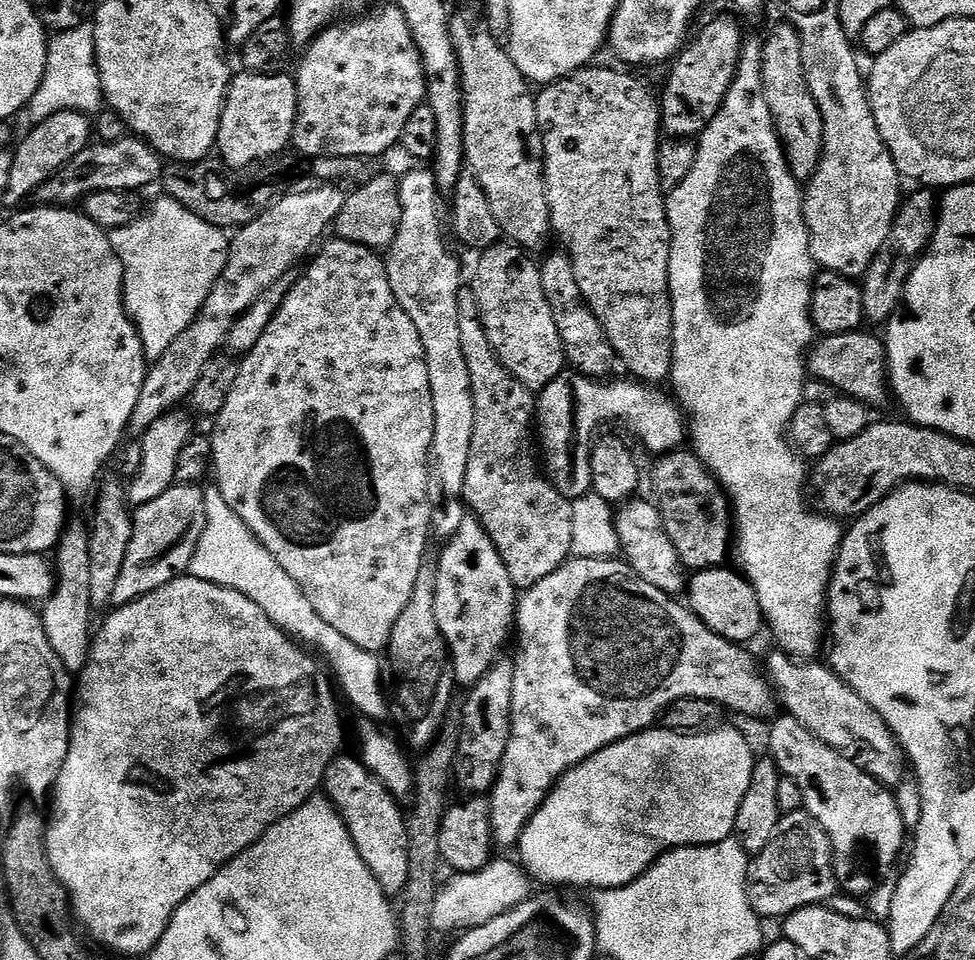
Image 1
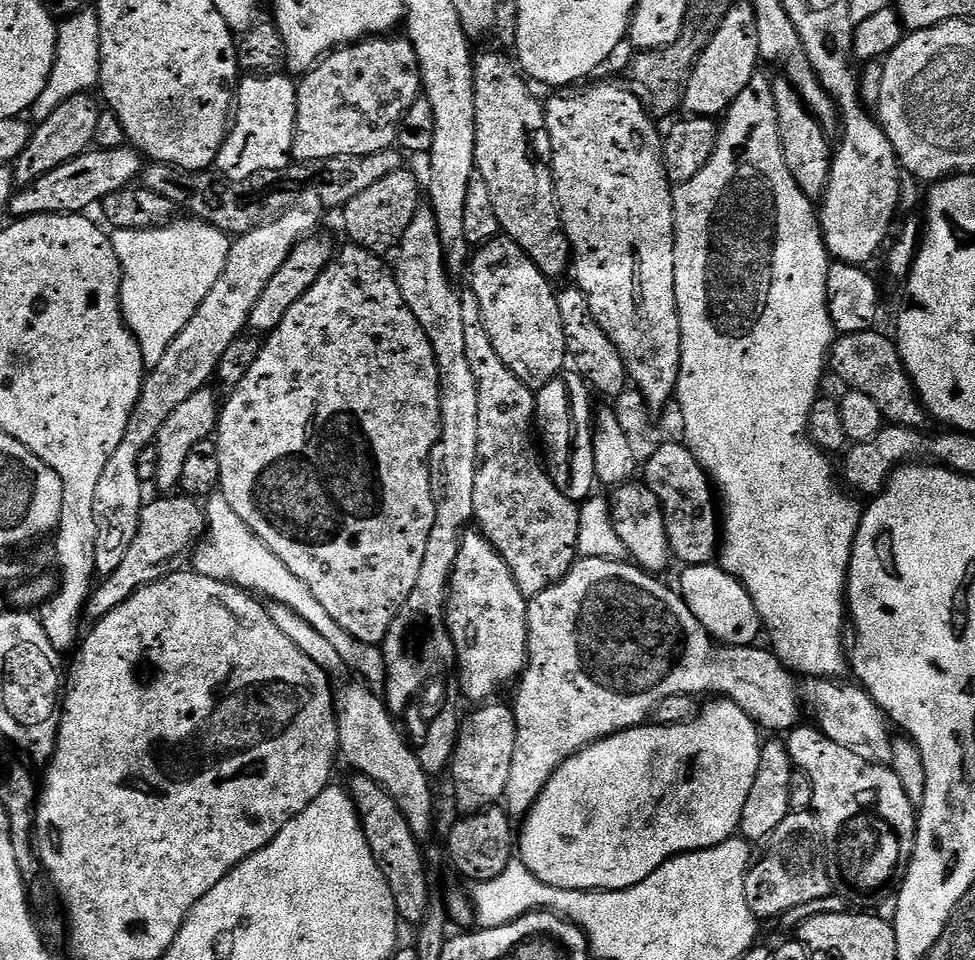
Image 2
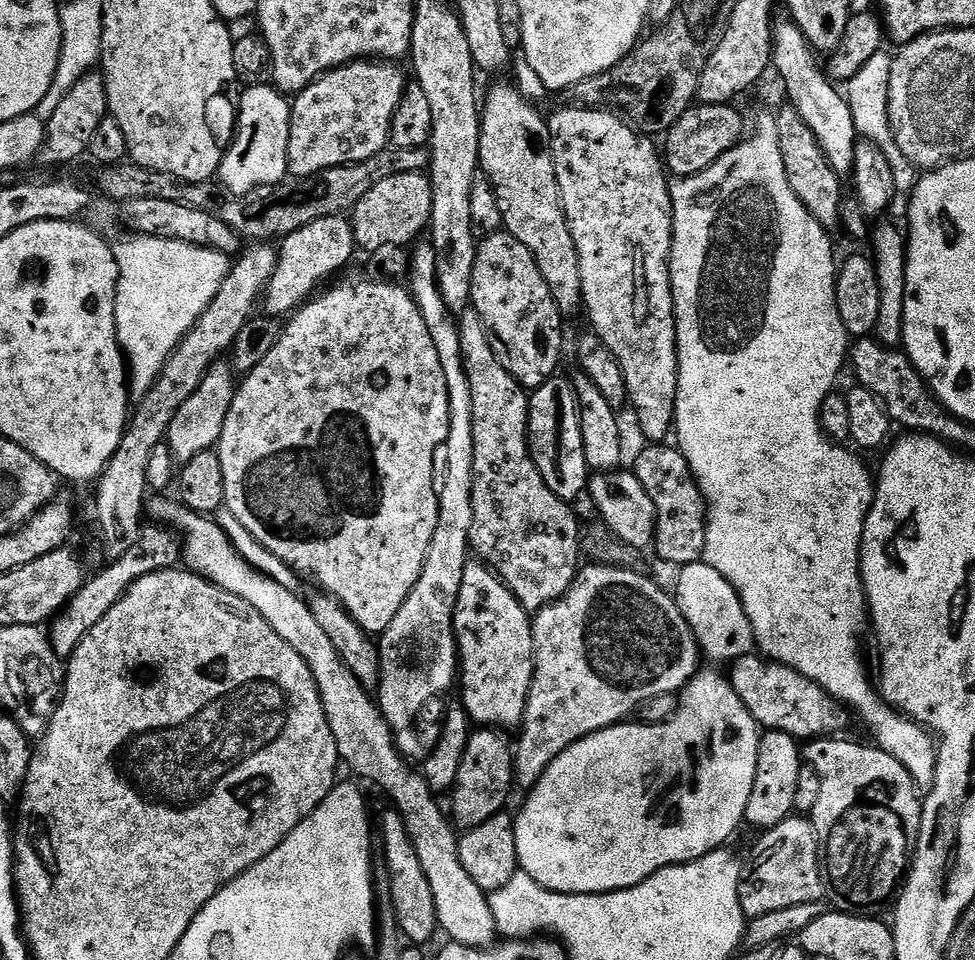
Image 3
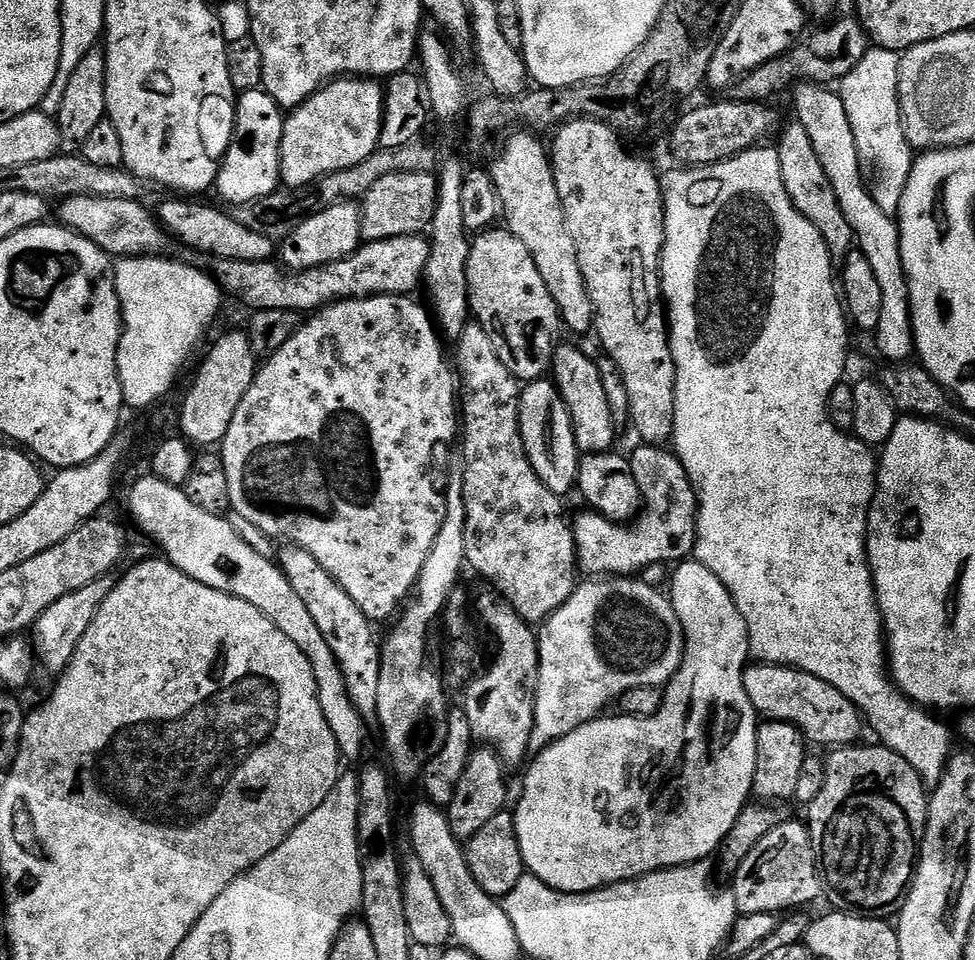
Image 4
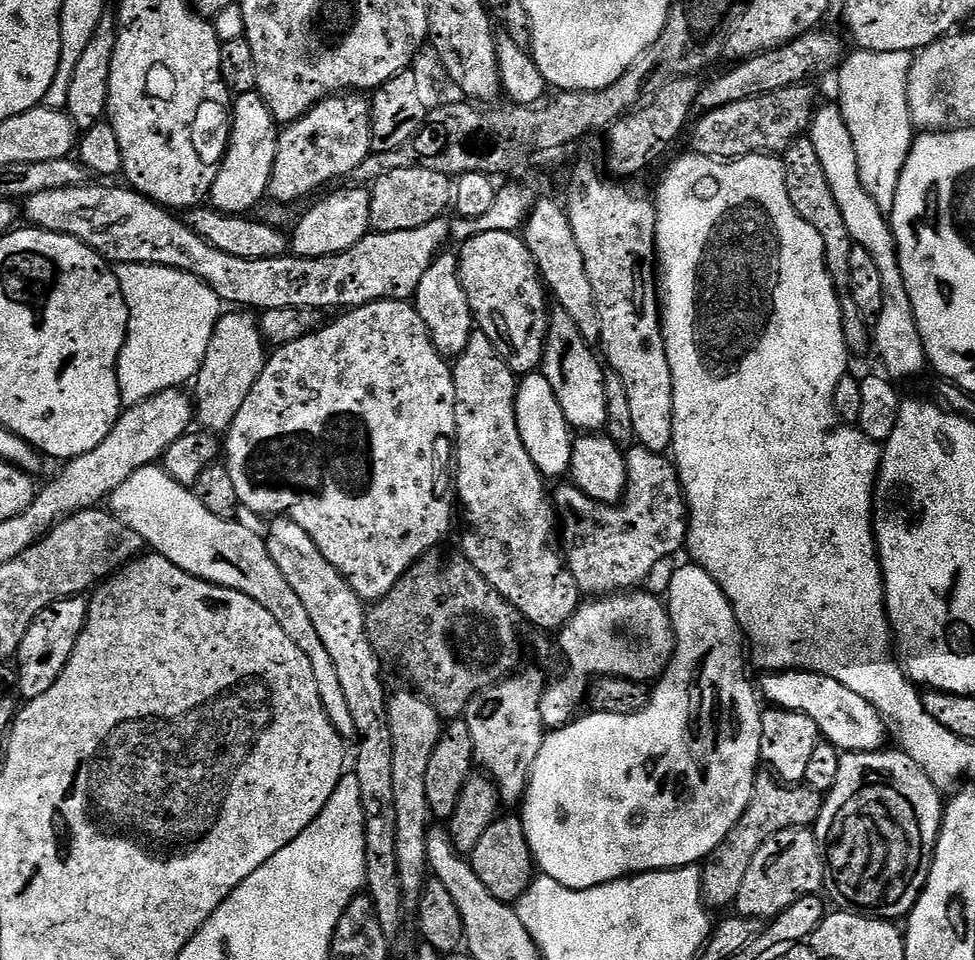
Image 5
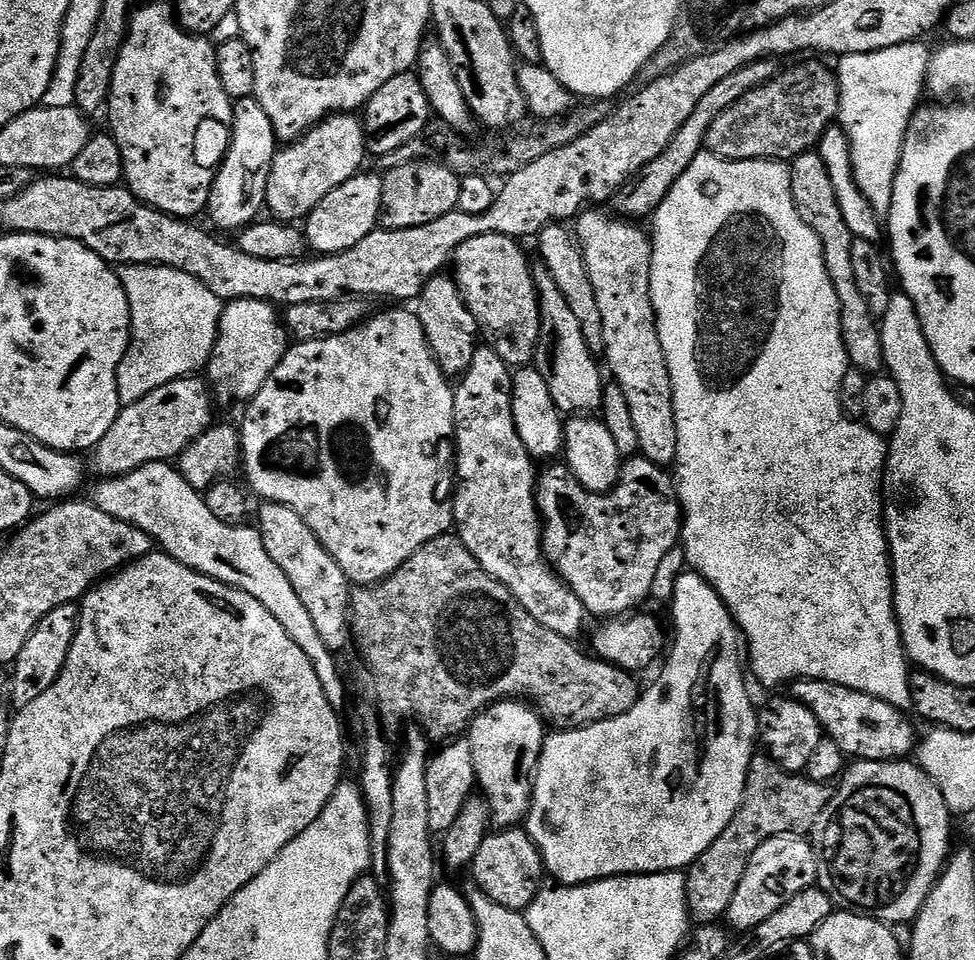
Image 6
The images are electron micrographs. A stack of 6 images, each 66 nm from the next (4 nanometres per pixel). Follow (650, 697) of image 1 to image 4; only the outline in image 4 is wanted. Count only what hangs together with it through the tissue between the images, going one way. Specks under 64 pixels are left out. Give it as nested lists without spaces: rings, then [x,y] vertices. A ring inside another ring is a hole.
[[[605,576],[603,578],[588,578],[588,581],[577,583],[574,594],[554,612],[549,620],[545,620],[538,628],[538,639],[540,642],[540,669],[538,670],[538,682],[536,683],[536,697],[534,698],[534,730],[530,734],[528,742],[529,749],[539,750],[550,746],[556,740],[560,740],[566,734],[570,734],[578,726],[589,724],[597,719],[605,711],[608,703],[619,701],[625,692],[638,690],[639,688],[663,689],[673,678],[676,671],[684,661],[684,631],[682,622],[678,622],[678,614],[674,610],[671,599],[664,596],[656,588],[651,588],[644,578],[633,578],[630,576]],[[753,663],[744,669],[746,694],[754,706],[757,717],[781,720],[792,724],[802,733],[805,741],[828,746],[852,746],[857,743],[862,728],[862,713],[834,686],[814,678],[814,674],[785,668],[783,664]]]

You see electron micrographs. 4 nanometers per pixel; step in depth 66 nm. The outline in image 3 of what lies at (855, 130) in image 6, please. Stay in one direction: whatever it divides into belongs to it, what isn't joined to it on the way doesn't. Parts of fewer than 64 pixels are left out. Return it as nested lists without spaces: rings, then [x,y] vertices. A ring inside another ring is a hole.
[[[881,50],[854,74],[854,78],[847,81],[846,99],[850,106],[850,114],[854,114],[854,126],[857,137],[863,138],[867,143],[874,144],[884,152],[890,166],[892,167],[893,182],[896,188],[892,191],[892,200],[888,203],[888,212],[891,215],[907,217],[908,207],[912,201],[912,189],[916,186],[918,179],[917,169],[912,167],[910,161],[898,150],[896,140],[892,137],[892,127],[888,118],[888,90],[890,88],[890,66],[892,56],[887,51]]]

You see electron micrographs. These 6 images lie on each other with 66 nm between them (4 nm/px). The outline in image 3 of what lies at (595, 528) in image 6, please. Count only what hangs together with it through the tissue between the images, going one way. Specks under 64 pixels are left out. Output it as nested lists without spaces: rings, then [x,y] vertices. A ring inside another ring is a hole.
[[[652,442],[636,456],[634,471],[638,482],[650,494],[650,498],[656,507],[656,527],[654,539],[654,552],[657,552],[668,564],[683,566],[685,564],[697,563],[704,555],[704,539],[706,538],[706,505],[700,487],[696,484],[694,474],[686,462],[686,458],[680,453],[679,447],[671,446],[664,442]]]

